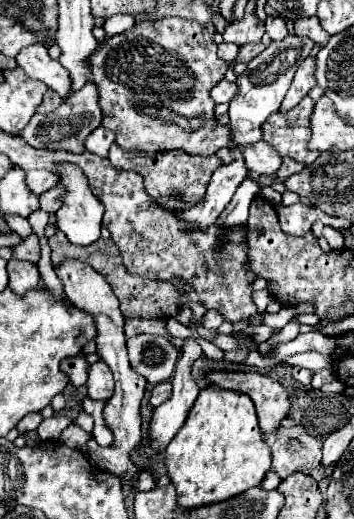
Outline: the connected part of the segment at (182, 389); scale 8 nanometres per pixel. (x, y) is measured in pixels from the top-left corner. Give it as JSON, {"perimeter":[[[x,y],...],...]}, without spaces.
{"perimeter":[[[187,339],[185,341],[185,345],[183,345],[183,355],[181,355],[181,359],[177,361],[177,369],[175,369],[175,375],[173,375],[173,393],[171,393],[171,397],[165,401],[165,403],[161,403],[159,407],[155,407],[153,411],[151,411],[151,415],[149,415],[149,429],[147,429],[147,437],[149,437],[149,443],[151,443],[151,447],[153,447],[153,451],[155,453],[163,453],[165,449],[167,449],[167,445],[171,443],[171,439],[177,435],[177,431],[183,427],[183,423],[185,423],[185,419],[187,419],[187,413],[189,413],[189,409],[193,407],[193,403],[195,403],[195,399],[197,399],[197,395],[199,395],[199,387],[197,387],[197,383],[193,381],[193,377],[191,377],[191,365],[193,365],[193,361],[195,359],[199,359],[203,355],[203,351],[201,351],[201,347],[193,341],[193,339]]]}

